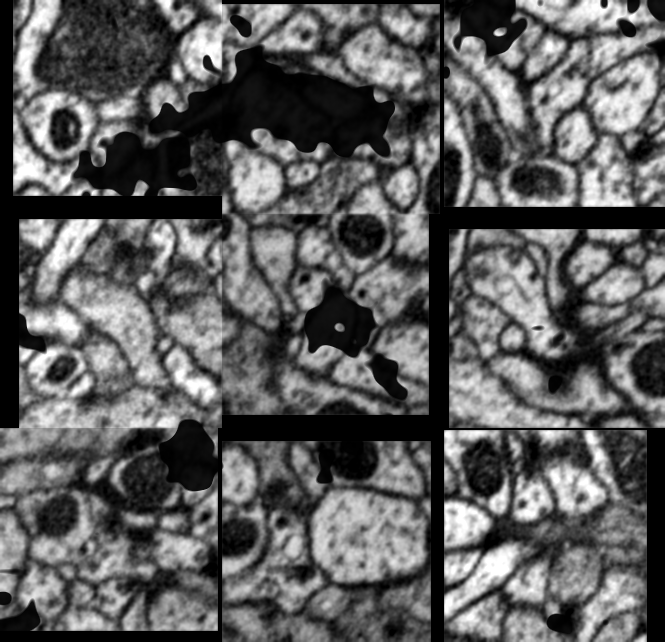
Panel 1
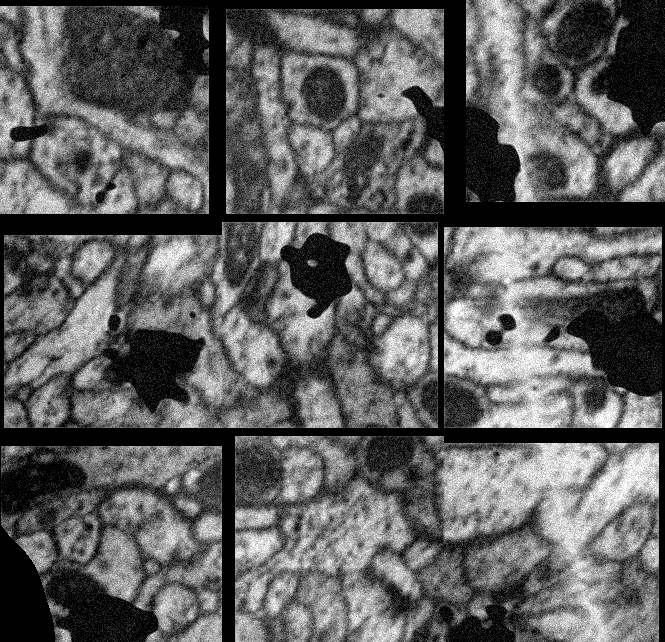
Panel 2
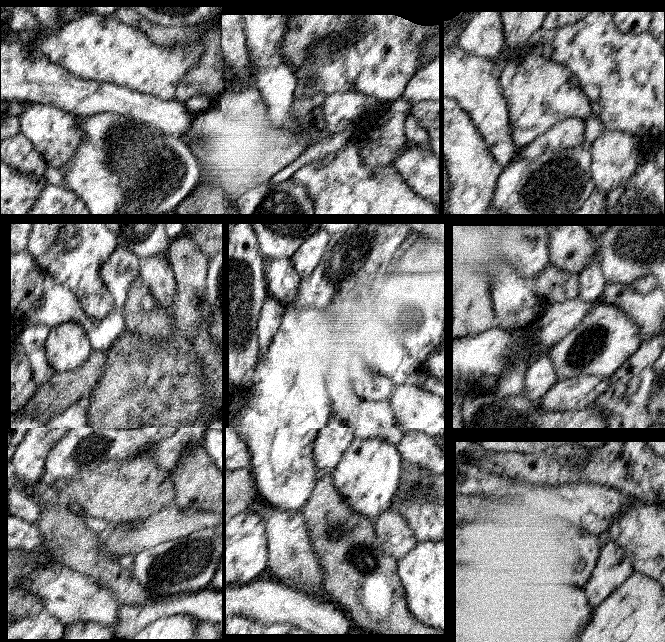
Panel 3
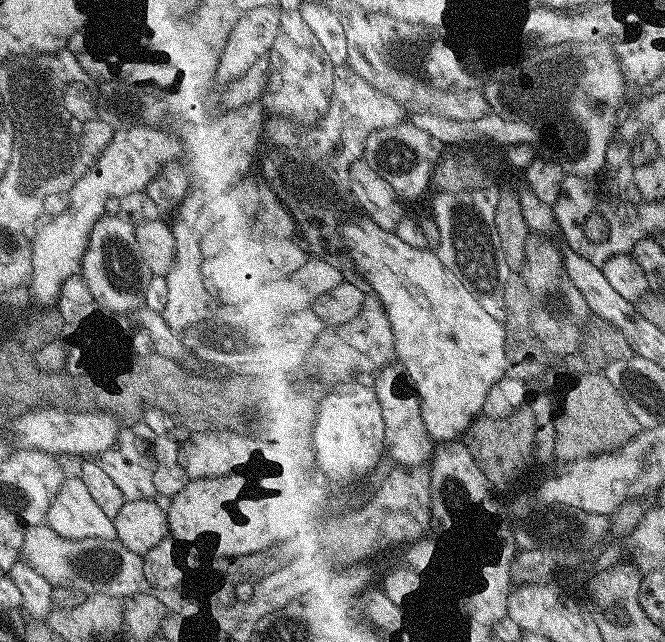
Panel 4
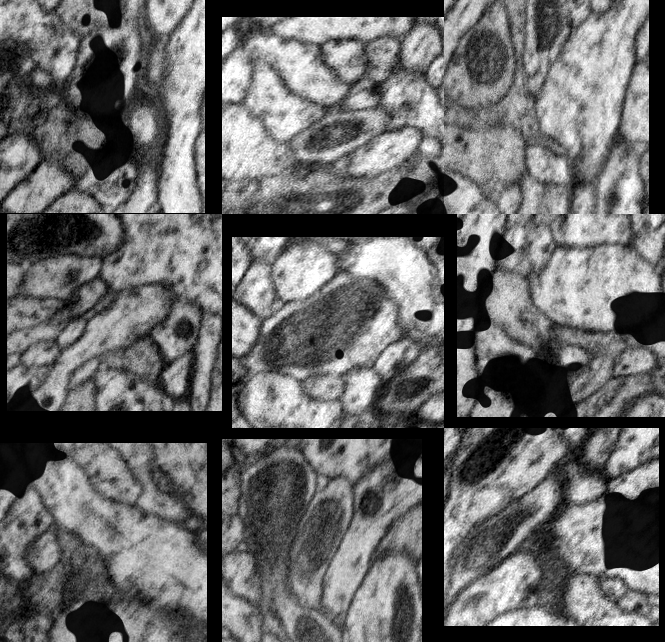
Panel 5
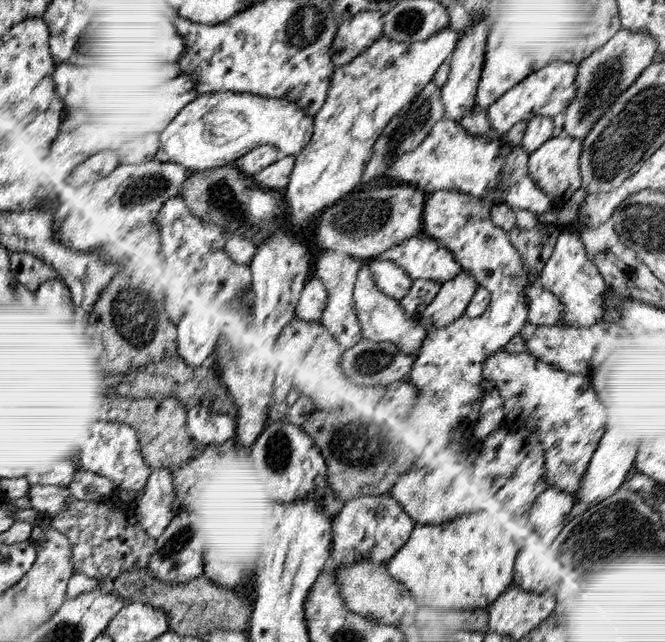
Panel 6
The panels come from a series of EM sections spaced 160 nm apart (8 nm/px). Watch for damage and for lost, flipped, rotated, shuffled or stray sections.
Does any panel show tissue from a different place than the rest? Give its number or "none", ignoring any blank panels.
none

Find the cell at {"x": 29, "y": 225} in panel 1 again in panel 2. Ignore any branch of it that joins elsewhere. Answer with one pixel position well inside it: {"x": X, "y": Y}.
{"x": 90, "y": 263}

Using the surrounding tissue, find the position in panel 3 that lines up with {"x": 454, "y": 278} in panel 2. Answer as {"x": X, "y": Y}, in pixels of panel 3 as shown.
{"x": 432, "y": 376}

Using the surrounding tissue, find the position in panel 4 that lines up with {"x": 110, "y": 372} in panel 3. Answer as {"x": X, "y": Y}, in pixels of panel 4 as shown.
{"x": 598, "y": 292}

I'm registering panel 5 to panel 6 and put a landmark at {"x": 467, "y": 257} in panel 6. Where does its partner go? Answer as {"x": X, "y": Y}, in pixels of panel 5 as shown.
{"x": 424, "y": 23}

